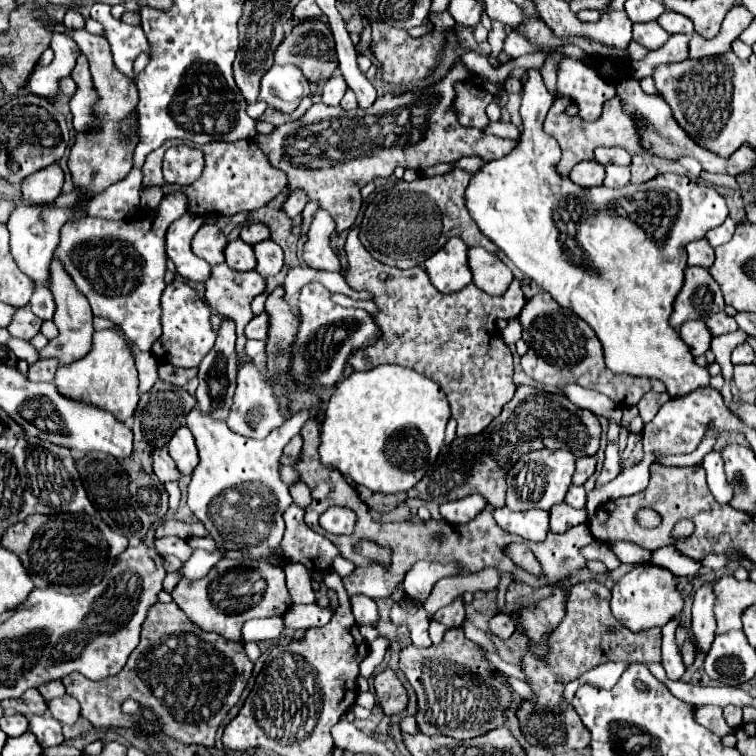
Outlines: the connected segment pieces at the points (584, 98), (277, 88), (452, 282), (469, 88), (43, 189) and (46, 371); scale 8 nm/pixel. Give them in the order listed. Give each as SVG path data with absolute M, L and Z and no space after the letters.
M569 57L560 64L558 90L578 102L584 120L596 120L602 114L604 102L616 96L610 82L604 82L604 78L592 74L588 66Z
M272 66L260 86L260 100L280 112L292 112L298 108L306 92L306 78L298 66Z
M450 238L444 248L440 248L424 262L432 284L440 292L456 292L472 282L466 252L468 248L464 248L464 242L460 242L458 238Z
M462 80L456 82L456 114L462 126L472 126L478 130L484 130L488 126L486 106L494 100L494 96L482 86Z
M52 164L22 180L22 196L32 204L48 204L60 196L64 184L64 172L58 164Z
M48 358L48 360L36 362L28 370L28 380L30 382L52 382L56 368L58 368L56 358Z

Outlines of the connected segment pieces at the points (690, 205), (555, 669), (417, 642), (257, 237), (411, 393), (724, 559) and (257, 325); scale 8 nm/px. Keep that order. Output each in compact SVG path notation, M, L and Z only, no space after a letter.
M528 70L528 80L524 82L524 98L522 98L522 106L520 106L520 114L522 114L522 120L526 124L526 130L522 132L520 136L520 146L516 146L516 150L512 150L508 156L500 158L500 160L494 160L494 162L488 162L478 174L472 176L472 182L466 190L466 206L468 206L468 212L470 216L476 220L478 228L526 274L530 276L540 288L544 288L546 292L552 294L552 298L556 298L556 302L564 308L570 308L574 314L578 314L584 322L590 324L590 328L596 332L596 336L600 338L602 346L604 346L604 358L606 358L606 366L616 372L616 374L630 374L630 376L652 376L652 378L658 378L666 384L666 390L670 396L678 396L678 394L688 394L700 386L708 386L708 380L710 380L710 374L706 368L700 368L696 366L694 362L694 356L690 354L688 346L682 342L680 334L670 328L668 324L668 318L672 314L672 304L674 304L674 298L676 294L680 292L682 288L682 280L684 280L684 268L686 268L686 244L690 244L692 240L700 240L704 238L704 234L710 230L710 228L716 228L720 226L726 218L728 218L728 206L726 206L726 200L712 188L712 186L706 186L706 184L698 184L698 182L692 182L688 180L686 176L680 176L680 174L658 174L656 178L640 184L640 186L634 186L634 184L628 184L624 188L642 188L646 190L644 196L664 196L664 202L670 204L670 216L666 218L670 224L670 228L666 226L666 236L658 242L654 236L648 236L632 218L624 216L624 214L618 214L616 212L616 204L622 202L622 188L618 190L608 190L606 186L600 186L600 188L580 188L576 186L570 178L566 176L560 176L558 170L556 170L556 164L560 160L560 146L558 142L548 136L544 130L542 130L542 122L546 118L546 112L548 108L552 106L552 96L548 96L548 90L544 90L544 82L540 78L540 72L538 70Z
M590 580L590 582L580 582L580 584L574 584L570 588L570 598L568 598L568 606L566 606L566 616L564 620L560 622L560 626L552 632L552 650L548 654L548 662L540 662L538 658L532 660L532 652L526 650L526 656L524 656L524 674L528 676L528 684L530 688L538 694L538 702L536 704L530 704L530 702L524 702L524 706L518 710L518 718L520 718L520 724L522 724L522 732L526 736L526 740L530 744L536 744L536 746L542 746L542 748L548 748L552 752L566 752L566 750L582 750L582 748L588 748L588 732L584 730L582 722L580 722L580 716L574 712L572 706L568 708L562 708L560 706L560 700L562 700L562 690L564 686L578 678L582 672L588 672L592 670L594 666L602 664L604 662L604 656L608 660L626 660L626 662L660 662L660 638L662 638L662 632L660 628L652 628L652 630L644 630L644 632L632 632L628 630L626 626L622 626L610 612L610 590L604 588L600 582L596 580Z
M396 602L390 610L390 616L396 624L406 624L412 636L412 644L418 648L432 646L428 638L428 618L422 606L404 606L404 602Z
M254 222L254 224L244 224L242 226L242 232L240 232L240 236L242 236L242 240L246 242L246 244L256 244L256 242L260 242L260 240L266 240L266 238L270 238L270 230L262 224L262 222Z
M382 364L368 372L354 372L336 386L326 408L322 444L318 452L324 464L334 466L346 478L370 488L372 492L408 492L422 480L432 462L436 462L438 452L444 444L444 430L448 420L450 406L446 394L436 382L410 368L398 364Z
M709 554L701 562L702 566L706 569L719 572L728 567L730 559L724 554Z
M262 312L258 316L254 316L248 326L246 326L246 336L248 338L256 338L256 340L266 340L268 338L268 328L270 328L270 322L268 322L268 312Z

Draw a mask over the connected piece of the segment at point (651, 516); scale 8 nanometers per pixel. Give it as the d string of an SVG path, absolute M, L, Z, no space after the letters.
M640 510L638 514L638 522L644 526L644 528L654 528L660 524L660 516L652 510Z

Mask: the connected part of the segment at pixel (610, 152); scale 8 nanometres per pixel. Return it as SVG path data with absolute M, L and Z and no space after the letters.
M596 148L594 150L594 160L600 162L602 166L608 164L630 164L630 154L624 148Z

